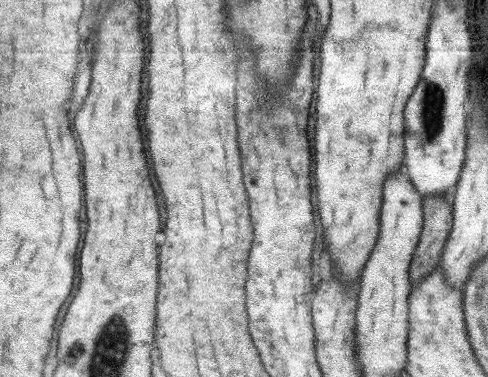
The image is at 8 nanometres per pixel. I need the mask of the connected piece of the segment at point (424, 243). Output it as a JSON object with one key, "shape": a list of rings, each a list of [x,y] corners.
{"shape":[[[451,196],[423,198],[423,231],[410,264],[411,287],[418,287],[424,277],[428,277],[440,263],[444,244],[454,226]]]}

